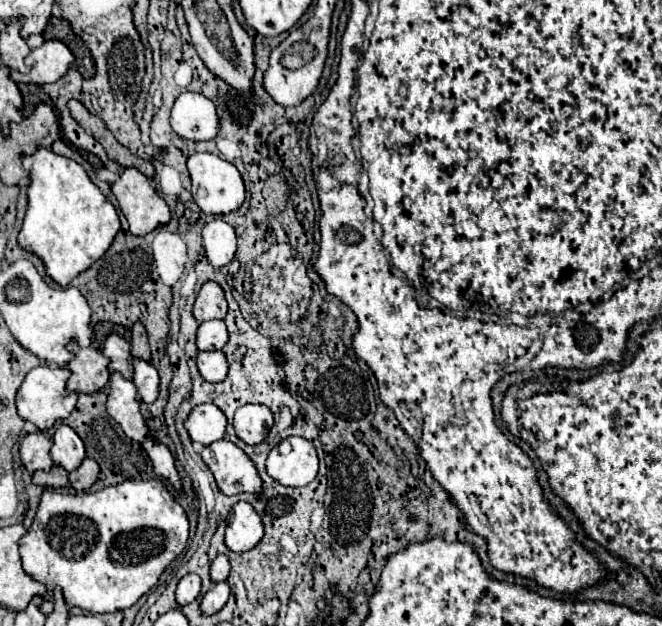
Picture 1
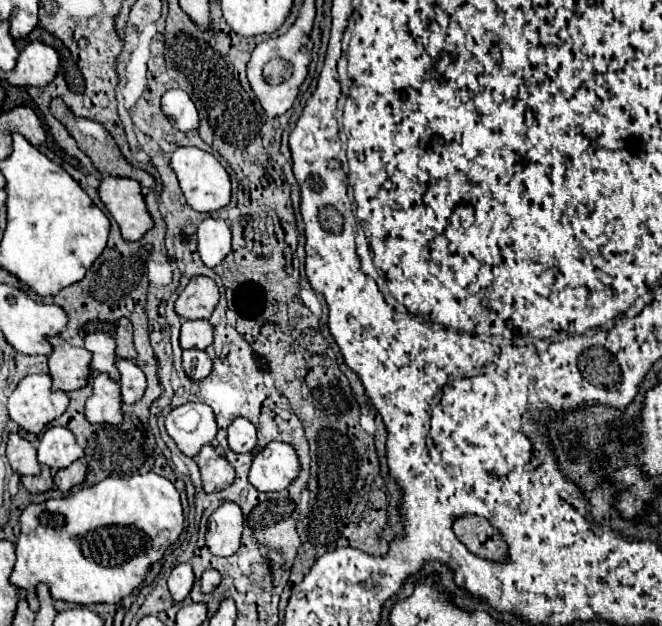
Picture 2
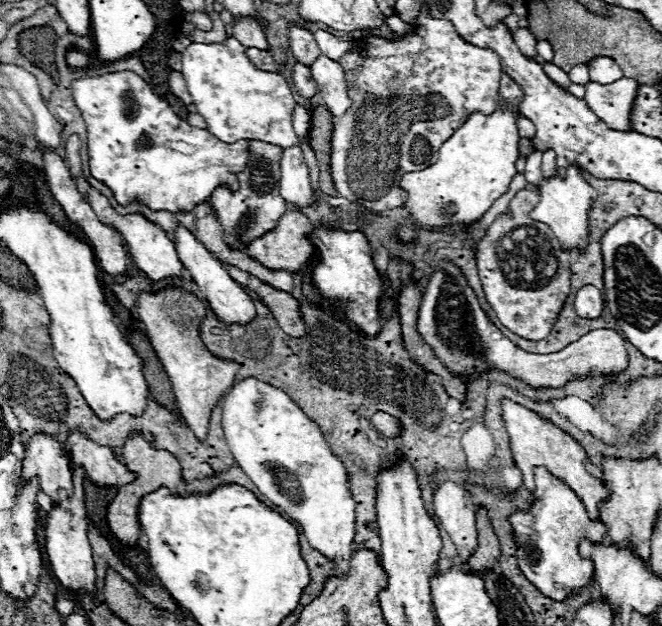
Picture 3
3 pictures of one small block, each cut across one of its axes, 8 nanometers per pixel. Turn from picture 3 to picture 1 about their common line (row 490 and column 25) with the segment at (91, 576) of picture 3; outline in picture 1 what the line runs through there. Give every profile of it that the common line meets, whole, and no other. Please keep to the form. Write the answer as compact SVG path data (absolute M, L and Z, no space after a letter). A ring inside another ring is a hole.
M48 40L40 48L32 50L24 62L28 66L28 72L20 74L18 70L12 70L10 78L18 84L26 82L42 86L60 80L66 74L68 66L74 62L74 56L62 42Z

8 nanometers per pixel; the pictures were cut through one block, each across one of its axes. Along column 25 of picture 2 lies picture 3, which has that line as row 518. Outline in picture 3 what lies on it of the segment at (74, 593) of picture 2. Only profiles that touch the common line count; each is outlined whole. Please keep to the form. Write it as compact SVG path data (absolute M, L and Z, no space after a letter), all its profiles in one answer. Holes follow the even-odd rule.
M544 466L536 470L536 490L532 496L530 512L518 510L510 516L510 524L516 534L518 564L524 576L550 600L566 600L578 594L592 580L592 562L580 560L578 544L588 538L592 544L602 544L606 540L606 526L600 520L590 520L586 508L576 498L576 494L564 486L558 478L550 476Z

